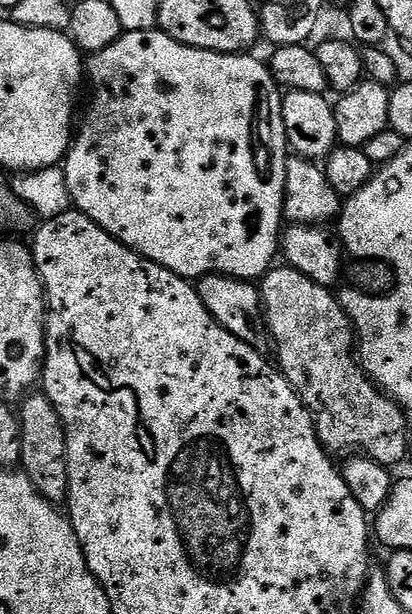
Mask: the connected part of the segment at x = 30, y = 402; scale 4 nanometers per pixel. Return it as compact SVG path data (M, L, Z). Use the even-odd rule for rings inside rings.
M29 395L20 402L19 420L21 422L20 468L31 479L39 496L52 503L64 502L69 495L69 476L65 458L65 425L49 402L48 397Z

